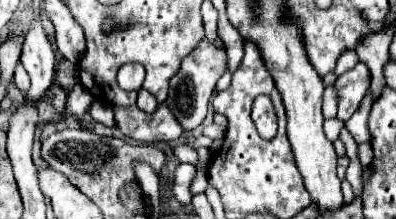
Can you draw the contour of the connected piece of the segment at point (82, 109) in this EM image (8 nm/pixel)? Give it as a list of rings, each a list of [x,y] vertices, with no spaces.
[[[77,83],[71,93],[67,95],[67,103],[65,103],[65,113],[67,115],[75,115],[75,117],[83,117],[89,111],[89,105],[93,101],[93,95],[81,85]]]

